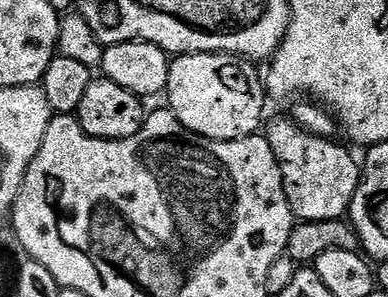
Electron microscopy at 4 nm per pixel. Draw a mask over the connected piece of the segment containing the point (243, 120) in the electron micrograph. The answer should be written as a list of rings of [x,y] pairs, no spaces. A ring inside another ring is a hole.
[[[203,53],[201,55],[179,55],[170,64],[168,81],[164,92],[170,98],[168,109],[184,126],[206,139],[243,139],[255,134],[263,126],[262,110],[266,107],[268,91],[263,76],[253,62],[240,55],[225,53]]]

